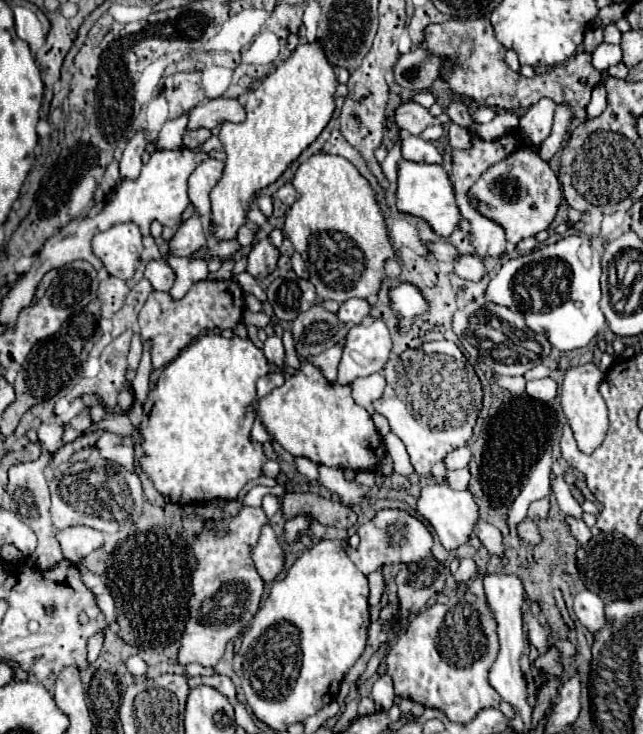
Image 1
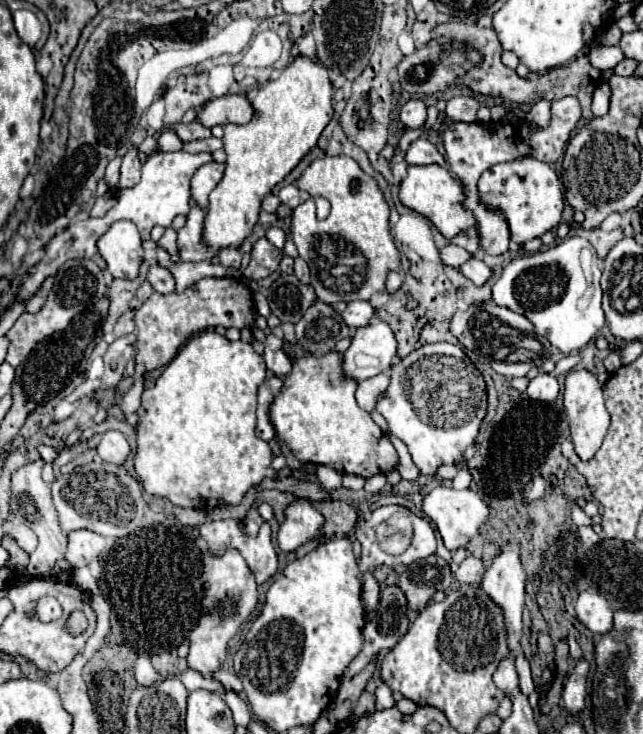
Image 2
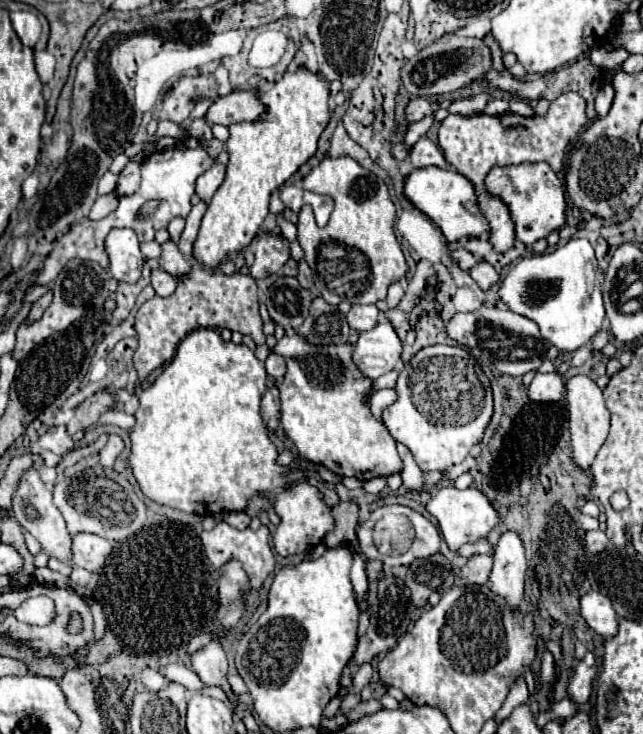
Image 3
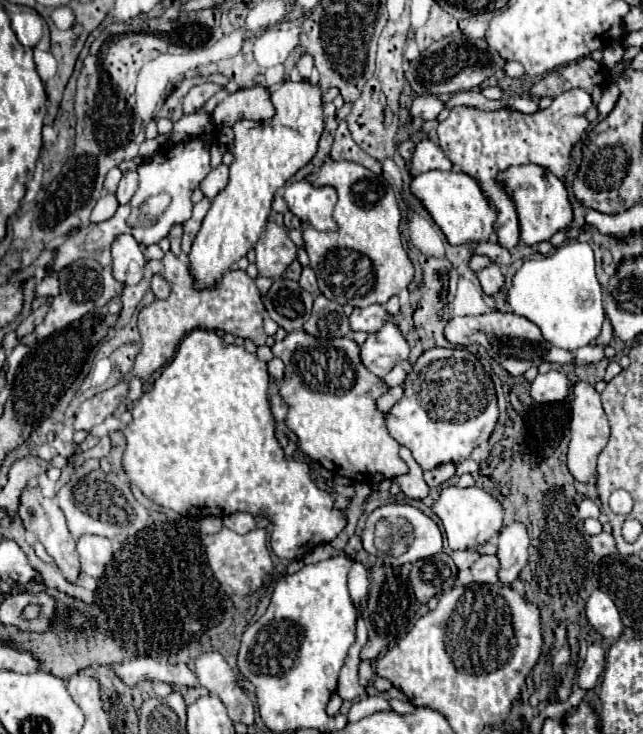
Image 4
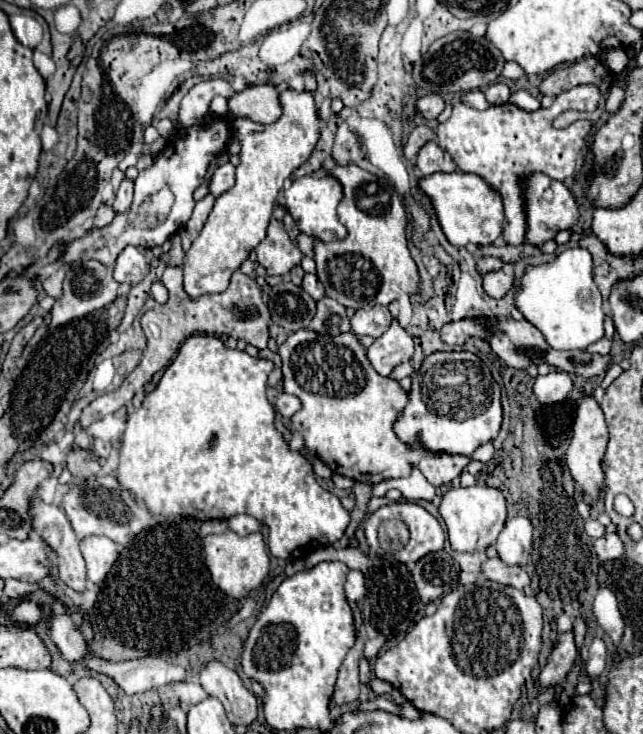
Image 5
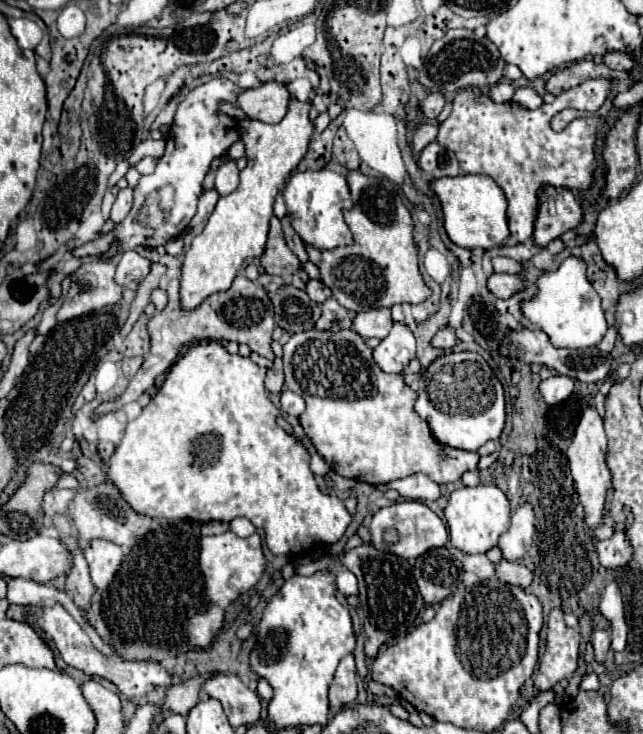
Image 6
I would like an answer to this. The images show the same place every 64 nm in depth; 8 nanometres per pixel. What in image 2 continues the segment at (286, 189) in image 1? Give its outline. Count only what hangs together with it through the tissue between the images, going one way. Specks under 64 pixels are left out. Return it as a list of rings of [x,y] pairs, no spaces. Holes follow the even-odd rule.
[[[288,184],[284,186],[280,192],[278,192],[278,198],[282,204],[290,206],[290,208],[296,208],[298,204],[302,204],[302,200],[306,200],[306,192],[298,190],[294,184]]]

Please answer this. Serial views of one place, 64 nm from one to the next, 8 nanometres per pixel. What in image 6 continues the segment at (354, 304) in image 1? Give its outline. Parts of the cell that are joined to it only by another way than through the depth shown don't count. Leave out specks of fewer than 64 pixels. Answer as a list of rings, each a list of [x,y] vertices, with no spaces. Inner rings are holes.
[[[372,308],[366,312],[358,312],[356,318],[352,320],[352,330],[360,334],[362,338],[386,338],[392,328],[392,318],[390,318],[390,308]]]

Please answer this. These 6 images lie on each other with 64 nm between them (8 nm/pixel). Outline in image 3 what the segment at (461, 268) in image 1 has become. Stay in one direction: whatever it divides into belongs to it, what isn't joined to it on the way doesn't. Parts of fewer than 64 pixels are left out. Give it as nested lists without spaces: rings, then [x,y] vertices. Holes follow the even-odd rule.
[[[480,260],[474,268],[468,270],[468,274],[476,280],[476,284],[482,288],[482,290],[488,290],[496,280],[498,280],[498,272],[484,260]]]

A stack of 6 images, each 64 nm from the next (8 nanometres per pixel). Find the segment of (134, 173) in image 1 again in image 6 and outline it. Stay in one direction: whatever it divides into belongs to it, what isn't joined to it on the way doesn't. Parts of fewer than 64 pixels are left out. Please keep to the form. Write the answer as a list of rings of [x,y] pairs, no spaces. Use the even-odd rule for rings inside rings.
[[[128,186],[128,188],[120,188],[120,192],[118,192],[118,196],[116,196],[116,202],[114,202],[114,206],[112,206],[110,218],[112,218],[114,222],[124,220],[126,214],[130,212],[130,208],[132,208],[132,188],[130,188],[130,186]]]

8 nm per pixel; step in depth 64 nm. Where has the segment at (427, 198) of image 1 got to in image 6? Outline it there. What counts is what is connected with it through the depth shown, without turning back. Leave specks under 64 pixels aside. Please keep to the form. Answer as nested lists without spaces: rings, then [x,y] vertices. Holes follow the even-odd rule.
[[[464,174],[464,176],[446,176],[430,182],[432,192],[438,196],[442,214],[444,214],[444,230],[448,238],[462,248],[496,248],[502,240],[508,238],[508,220],[506,220],[506,196],[490,180],[488,176]]]

